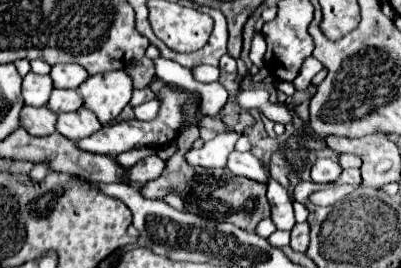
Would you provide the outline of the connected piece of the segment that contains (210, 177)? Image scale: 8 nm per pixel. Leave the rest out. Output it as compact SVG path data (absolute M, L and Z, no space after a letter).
M188 128L186 132L182 132L178 136L178 140L176 140L178 150L166 162L164 174L160 178L144 184L142 194L146 198L164 198L170 192L178 194L186 202L186 210L190 210L192 214L198 214L202 218L210 218L214 222L230 222L242 230L254 232L258 222L266 216L270 216L270 204L266 200L266 184L260 184L260 182L254 182L248 178L230 180L226 170L206 170L206 168L190 166L184 158L186 142L194 142L198 138L196 134L198 134L196 128Z

